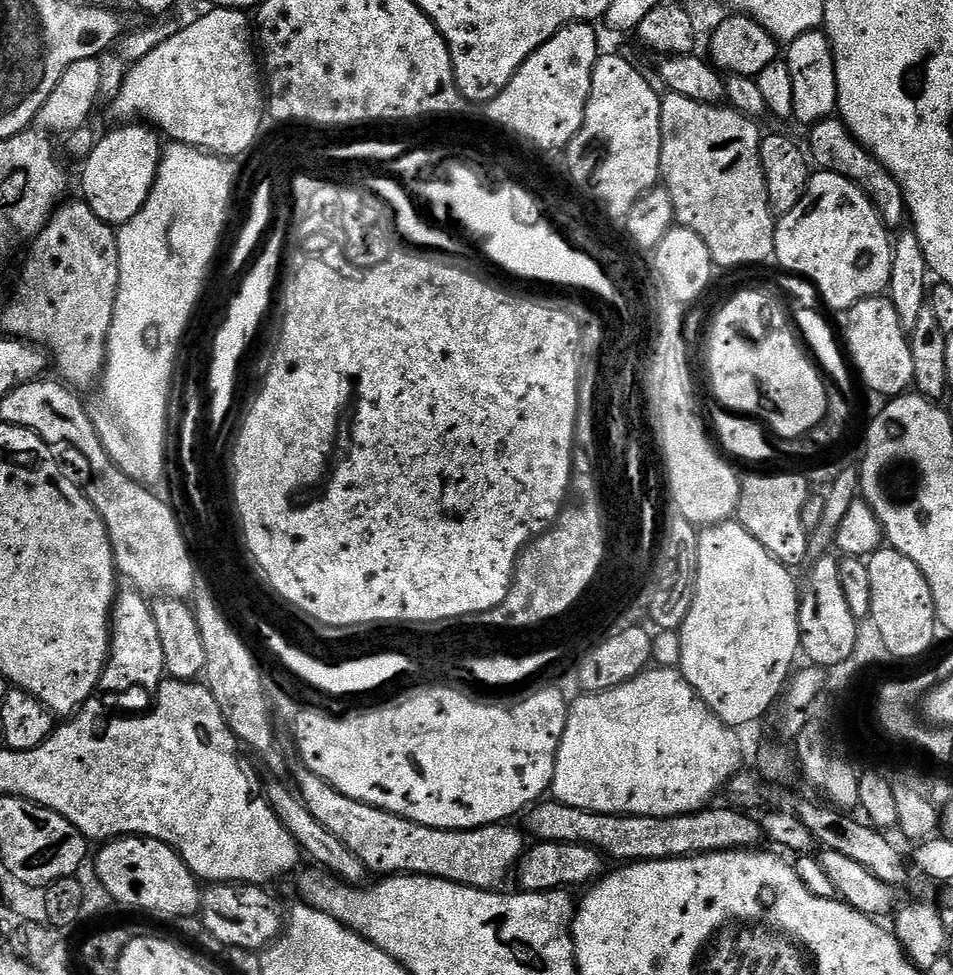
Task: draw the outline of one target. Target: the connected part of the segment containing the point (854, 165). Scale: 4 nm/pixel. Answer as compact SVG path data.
M839 118L820 120L817 124L811 125L807 132L806 152L811 163L819 171L842 174L842 178L853 180L870 198L870 202L878 210L882 222L887 224L889 229L899 229L903 225L900 224L903 220L905 223L908 207L904 201L902 188L898 186L898 182L888 173L886 168L872 157L872 153L855 140L843 120Z

